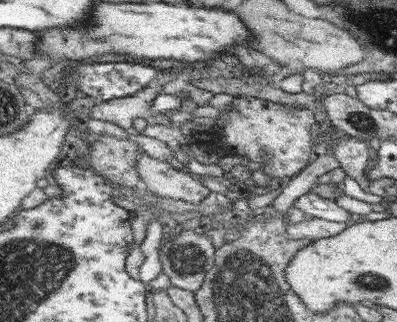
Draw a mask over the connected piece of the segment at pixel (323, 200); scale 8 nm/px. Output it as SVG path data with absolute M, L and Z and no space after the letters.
M307 193L301 196L294 203L296 208L310 216L310 218L321 218L331 220L333 222L349 222L353 218L353 214L345 208L341 208L335 201L327 199L327 197L318 196L315 193Z

